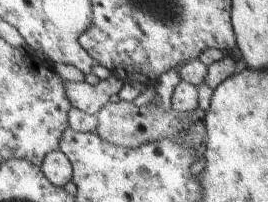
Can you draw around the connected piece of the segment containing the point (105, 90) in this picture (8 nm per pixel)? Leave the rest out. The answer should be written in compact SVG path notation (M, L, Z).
M113 75L97 85L68 81L65 81L65 85L68 99L73 104L73 108L88 114L97 114L112 101L114 95L118 96L124 87L124 83Z

